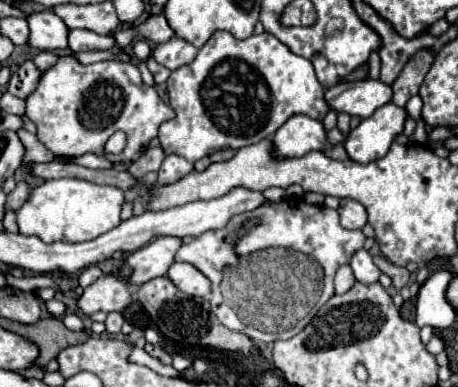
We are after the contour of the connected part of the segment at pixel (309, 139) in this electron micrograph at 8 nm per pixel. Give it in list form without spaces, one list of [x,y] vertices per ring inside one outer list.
[[[294,115],[290,117],[278,133],[272,137],[272,157],[276,161],[288,157],[302,157],[310,151],[320,151],[328,145],[326,131],[320,121],[310,117]]]

